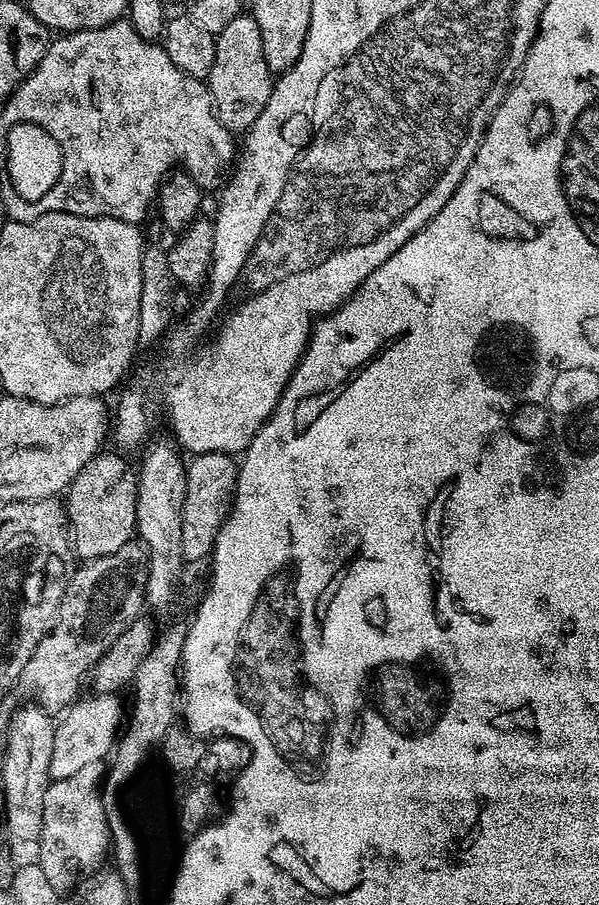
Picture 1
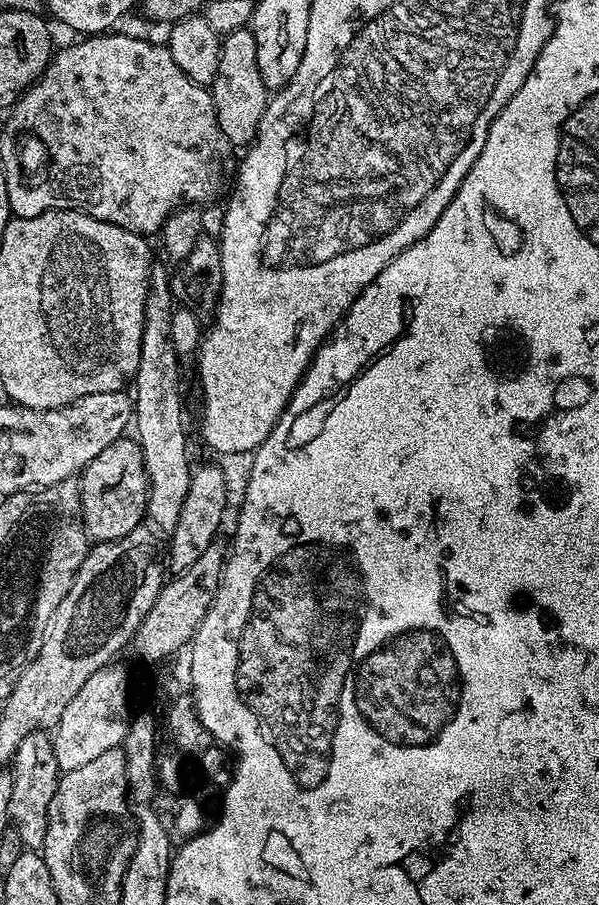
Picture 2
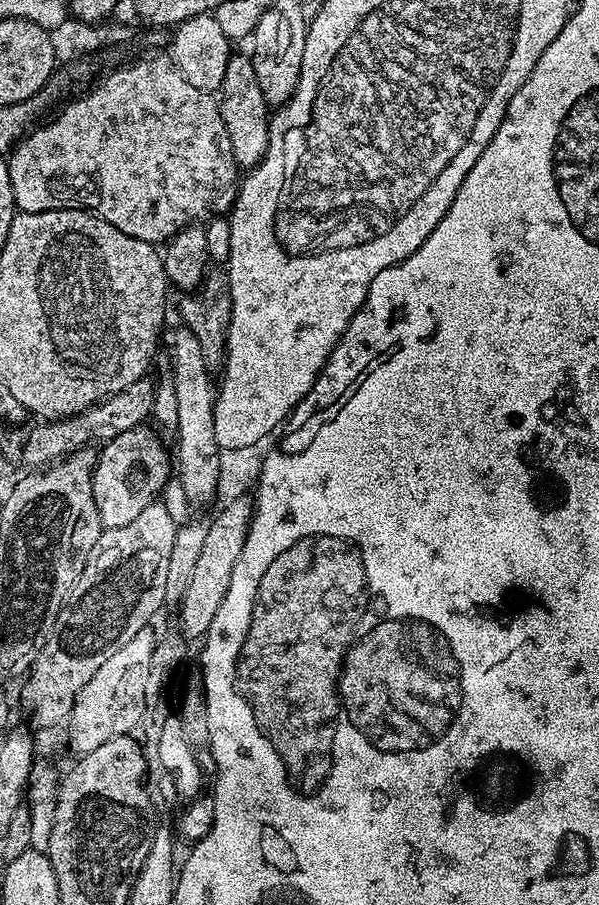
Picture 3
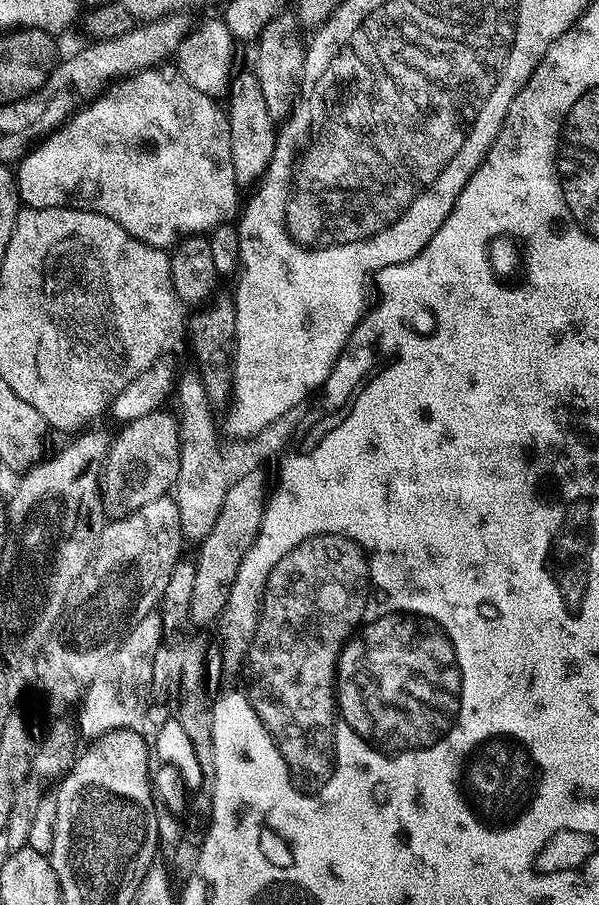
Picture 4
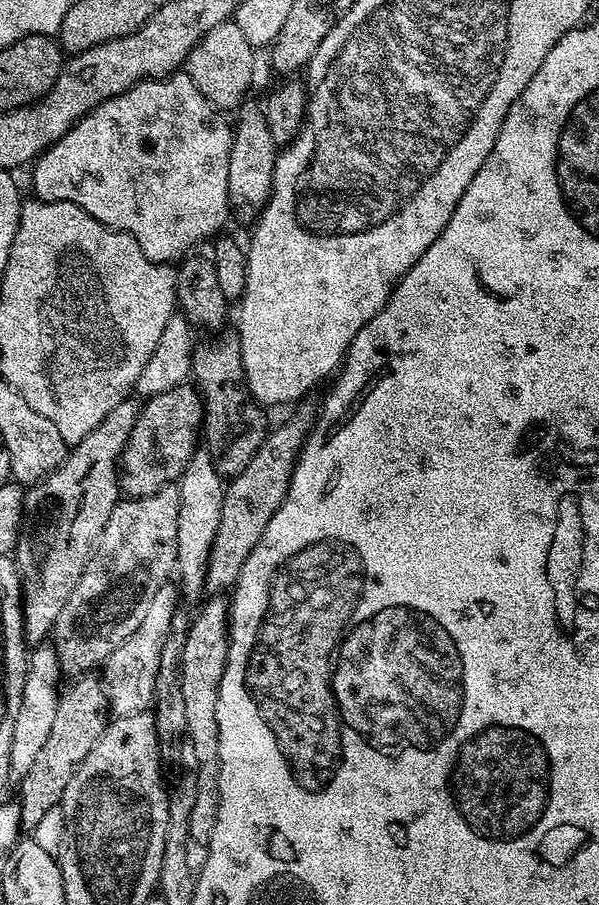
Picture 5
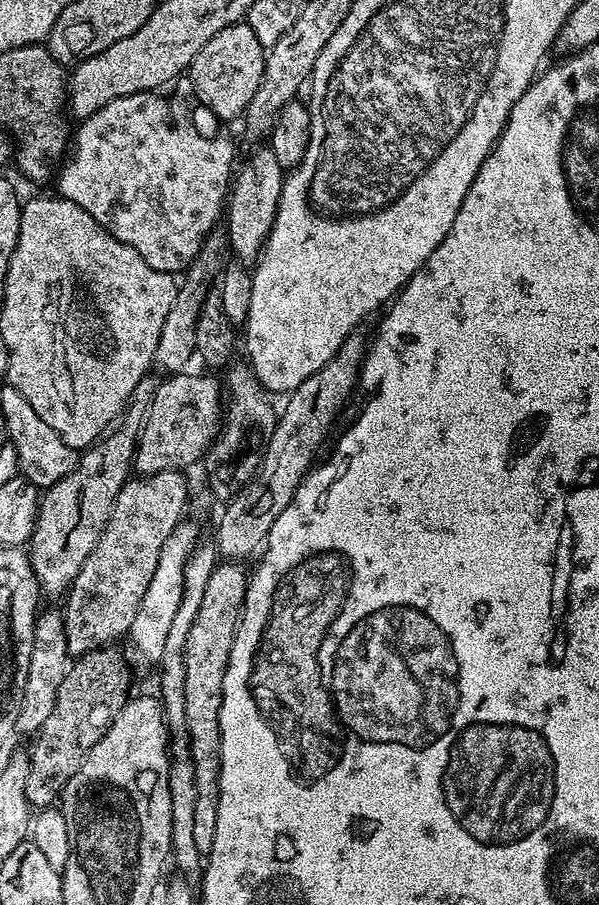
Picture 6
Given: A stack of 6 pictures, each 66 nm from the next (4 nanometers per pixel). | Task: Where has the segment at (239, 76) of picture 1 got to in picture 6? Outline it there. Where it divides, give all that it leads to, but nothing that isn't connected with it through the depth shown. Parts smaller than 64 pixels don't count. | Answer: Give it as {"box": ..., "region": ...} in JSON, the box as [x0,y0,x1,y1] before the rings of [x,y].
{"box":[226,146,286,262],"region":[[[264,146],[257,152],[252,152],[244,161],[239,161],[234,175],[230,181],[230,187],[226,193],[226,231],[228,233],[228,247],[231,255],[240,262],[252,262],[264,251],[264,243],[268,241],[270,230],[274,226],[274,218],[278,214],[278,198],[282,194],[286,169],[274,158],[271,147]]]}

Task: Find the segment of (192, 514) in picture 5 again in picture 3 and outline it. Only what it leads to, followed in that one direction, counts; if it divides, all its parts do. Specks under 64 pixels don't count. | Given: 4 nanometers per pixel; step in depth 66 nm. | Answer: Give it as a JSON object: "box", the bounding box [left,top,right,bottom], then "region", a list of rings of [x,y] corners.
{"box":[170,326,220,504],"region":[[[183,326],[177,327],[170,344],[170,379],[175,386],[175,398],[178,407],[178,422],[174,429],[177,454],[174,454],[176,479],[180,482],[183,494],[194,504],[208,501],[220,486],[218,478],[219,452],[217,438],[214,437],[215,387],[210,380],[210,369],[202,354],[202,346],[197,336]]]}

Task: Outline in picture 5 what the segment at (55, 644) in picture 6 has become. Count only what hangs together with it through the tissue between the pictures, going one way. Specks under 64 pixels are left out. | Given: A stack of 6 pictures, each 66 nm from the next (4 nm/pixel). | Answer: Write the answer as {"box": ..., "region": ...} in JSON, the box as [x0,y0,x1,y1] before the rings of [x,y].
{"box":[10,642,62,778],"region":[[[44,642],[28,654],[28,669],[22,686],[22,706],[18,706],[18,718],[14,718],[14,738],[10,742],[10,772],[13,777],[21,778],[30,770],[34,758],[44,745],[53,719],[57,716],[57,707],[62,691],[62,673],[58,654],[51,643]]]}

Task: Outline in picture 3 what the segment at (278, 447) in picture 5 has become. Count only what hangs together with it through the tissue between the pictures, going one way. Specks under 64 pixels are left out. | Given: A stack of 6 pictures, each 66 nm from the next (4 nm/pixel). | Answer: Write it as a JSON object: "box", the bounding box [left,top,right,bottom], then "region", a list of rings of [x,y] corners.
{"box":[178,496,254,641],"region":[[[236,496],[213,520],[207,521],[208,533],[202,550],[198,553],[198,563],[190,577],[190,586],[186,586],[186,594],[178,605],[178,628],[189,641],[199,641],[207,636],[210,622],[214,622],[218,609],[226,598],[226,590],[230,590],[230,574],[234,574],[234,566],[238,566],[238,554],[242,554],[242,546],[246,546],[253,511],[254,504],[249,497],[247,500],[244,496]]]}

